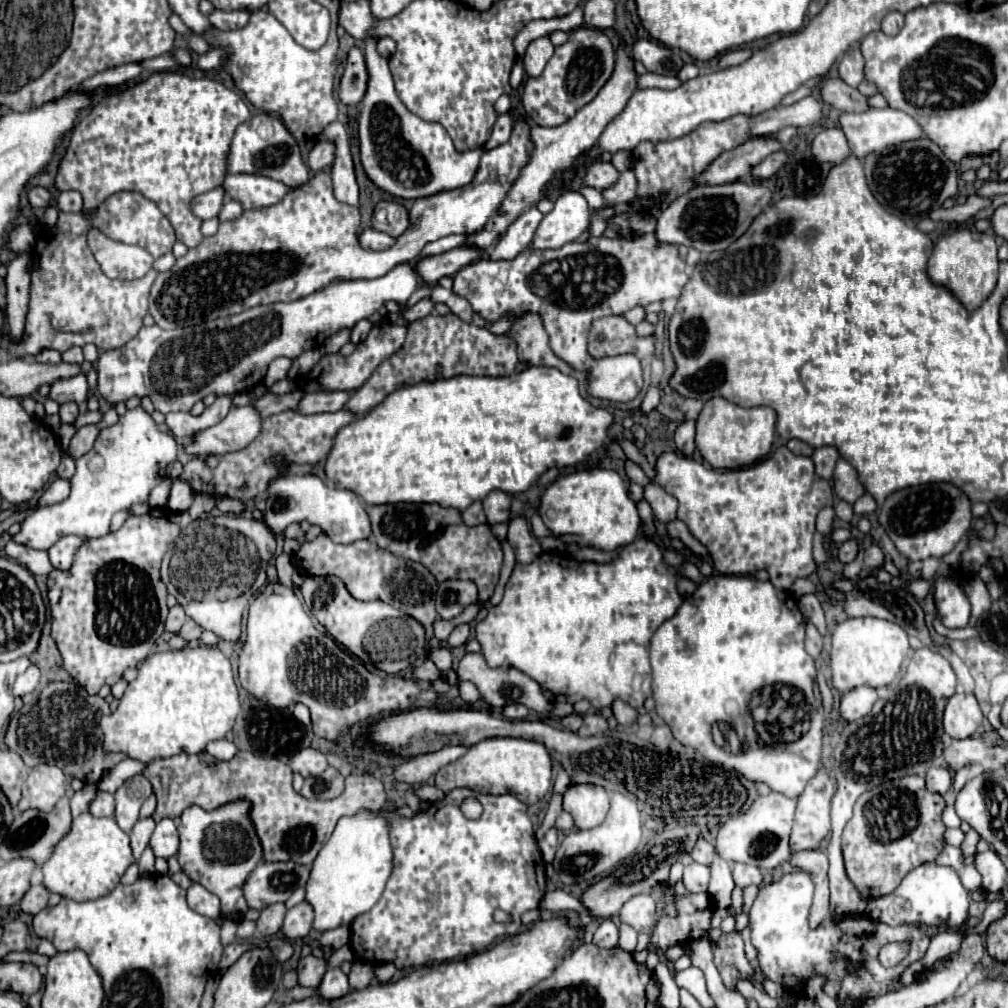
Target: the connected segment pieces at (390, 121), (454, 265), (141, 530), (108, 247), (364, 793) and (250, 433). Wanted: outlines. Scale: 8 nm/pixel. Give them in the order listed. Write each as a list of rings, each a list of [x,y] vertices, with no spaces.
[[[374,36],[364,38],[364,58],[368,68],[368,88],[358,114],[358,140],[360,162],[368,180],[382,192],[402,200],[426,198],[440,190],[468,186],[478,170],[482,150],[458,152],[440,124],[418,118],[402,104],[394,90],[389,60],[376,52]]]
[[[460,246],[456,250],[450,250],[450,252],[438,254],[438,256],[420,258],[414,266],[416,266],[416,274],[420,274],[420,278],[426,284],[436,284],[440,278],[454,276],[462,266],[478,260],[480,256],[482,256],[482,250],[470,248],[470,246]]]
[[[196,494],[192,506],[184,512],[174,512],[168,508],[152,508],[144,516],[130,516],[118,532],[110,532],[102,538],[88,538],[70,568],[70,572],[54,570],[48,578],[48,598],[52,614],[52,638],[64,658],[66,672],[86,688],[88,694],[98,694],[98,690],[108,684],[112,686],[122,678],[122,672],[130,666],[140,664],[150,652],[158,636],[164,632],[164,620],[168,614],[166,606],[166,586],[160,580],[160,562],[172,540],[180,534],[180,526],[188,526],[192,520],[208,514],[214,508],[214,498],[210,494]]]
[[[90,226],[88,230],[88,246],[108,278],[142,278],[152,266],[152,256],[144,248],[120,244],[104,236],[100,230],[96,230],[96,226]]]
[[[208,752],[156,758],[146,764],[142,776],[148,778],[158,800],[152,814],[154,822],[164,818],[176,820],[188,806],[216,810],[228,802],[248,800],[252,804],[250,818],[256,826],[256,834],[264,850],[262,858],[266,862],[292,860],[312,864],[342,816],[352,816],[360,810],[376,812],[386,804],[382,782],[370,774],[350,774],[346,778],[346,790],[334,800],[306,800],[294,792],[288,764],[278,758],[258,756],[252,752],[238,752],[232,760],[214,760]]]
[[[252,406],[232,408],[222,422],[198,432],[192,442],[184,446],[184,452],[192,456],[220,456],[242,450],[258,436],[260,424],[262,418]]]

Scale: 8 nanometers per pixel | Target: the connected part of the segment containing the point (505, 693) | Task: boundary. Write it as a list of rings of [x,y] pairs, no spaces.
[[[466,654],[458,664],[458,678],[472,682],[480,690],[480,696],[490,706],[500,706],[502,708],[506,704],[516,704],[518,702],[518,704],[524,704],[526,708],[542,712],[542,714],[552,710],[552,704],[542,696],[536,680],[532,680],[530,676],[526,676],[524,672],[520,672],[516,668],[490,668],[482,654]]]

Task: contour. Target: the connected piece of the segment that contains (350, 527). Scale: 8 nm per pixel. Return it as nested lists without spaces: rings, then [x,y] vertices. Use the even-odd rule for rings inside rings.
[[[288,474],[282,478],[276,478],[268,488],[268,500],[266,500],[266,512],[264,522],[274,534],[282,534],[286,526],[294,522],[308,520],[310,524],[316,524],[338,544],[350,544],[362,538],[370,538],[370,518],[366,512],[364,502],[352,492],[352,490],[338,490],[328,486],[322,478],[314,474]]]

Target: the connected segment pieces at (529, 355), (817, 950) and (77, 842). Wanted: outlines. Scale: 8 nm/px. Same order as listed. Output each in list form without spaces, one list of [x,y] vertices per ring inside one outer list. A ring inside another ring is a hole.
[[[532,312],[524,314],[512,326],[512,330],[508,330],[506,334],[516,340],[518,356],[520,356],[522,362],[528,362],[528,364],[534,364],[534,366],[554,366],[568,376],[574,376],[580,382],[580,386],[584,384],[586,376],[578,370],[574,370],[572,366],[568,366],[562,358],[558,358],[552,352],[550,342],[548,342],[548,334],[546,334],[538,314],[532,314]]]
[[[792,872],[788,876],[782,876],[774,884],[760,886],[758,898],[754,900],[750,908],[750,926],[752,926],[752,944],[758,948],[758,960],[760,968],[766,978],[780,982],[788,992],[802,994],[804,982],[814,974],[826,974],[832,980],[842,980],[842,996],[850,996],[854,1000],[878,996],[886,990],[900,988],[900,982],[896,980],[900,972],[912,964],[914,960],[922,958],[930,938],[924,936],[918,926],[904,924],[904,926],[888,926],[882,922],[874,922],[868,918],[852,920],[852,918],[840,918],[840,920],[826,920],[818,928],[808,928],[808,910],[812,902],[814,884],[806,872]],[[890,942],[908,942],[910,950],[906,958],[894,966],[884,968],[878,962],[878,952],[884,944]],[[830,950],[838,950],[838,956],[832,956]]]
[[[86,812],[72,820],[70,832],[54,846],[50,860],[42,866],[44,886],[50,892],[76,902],[96,900],[108,896],[118,886],[122,874],[132,862],[134,856],[130,850],[130,838],[118,828],[116,820],[94,818],[90,812]]]

